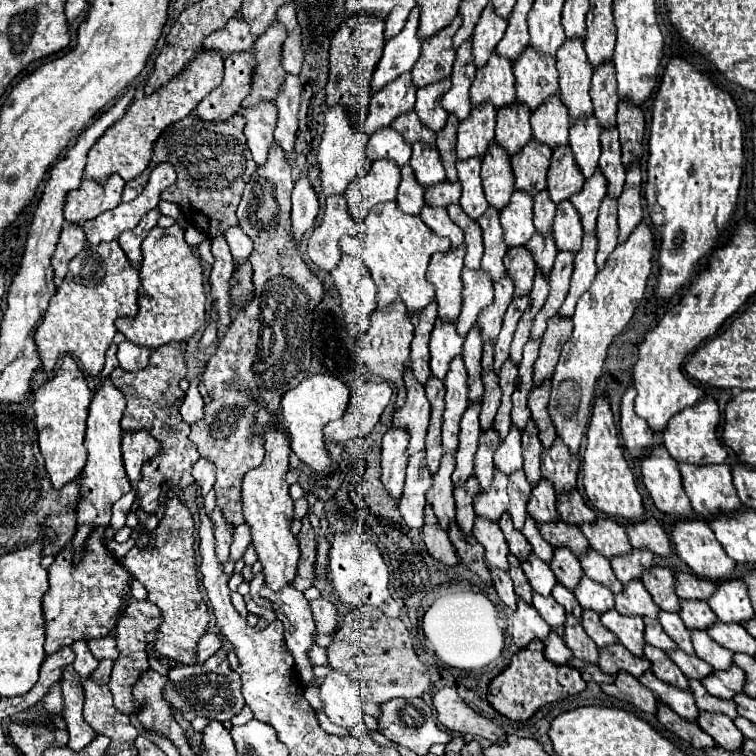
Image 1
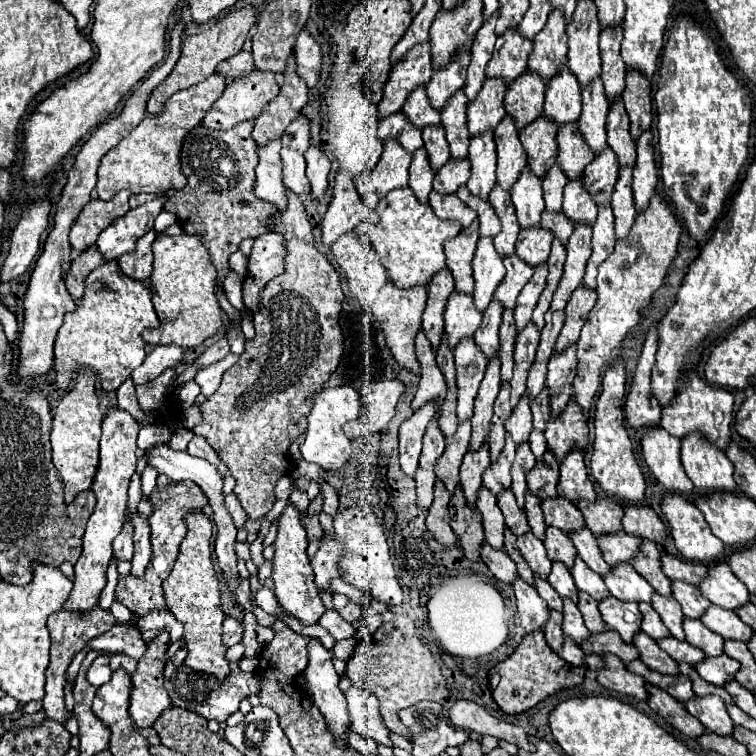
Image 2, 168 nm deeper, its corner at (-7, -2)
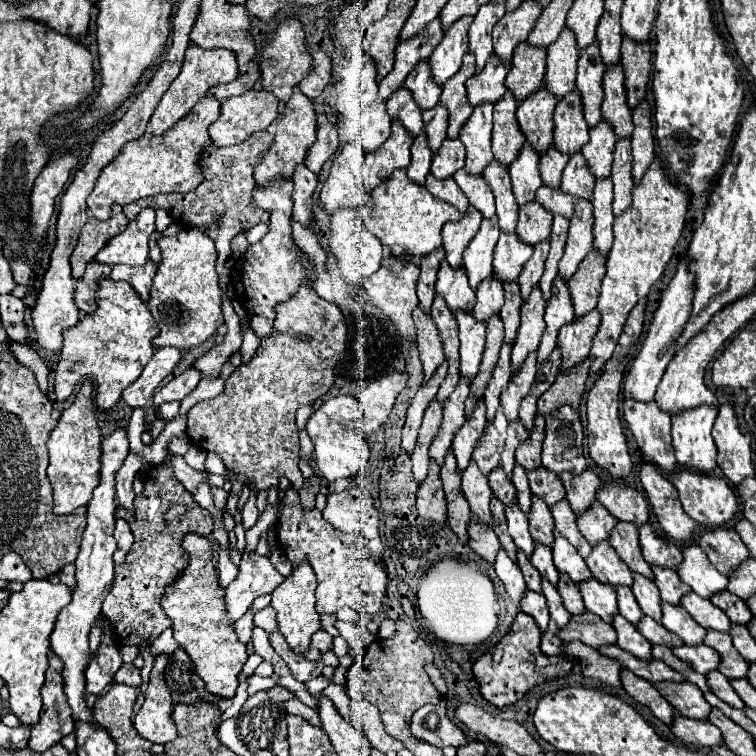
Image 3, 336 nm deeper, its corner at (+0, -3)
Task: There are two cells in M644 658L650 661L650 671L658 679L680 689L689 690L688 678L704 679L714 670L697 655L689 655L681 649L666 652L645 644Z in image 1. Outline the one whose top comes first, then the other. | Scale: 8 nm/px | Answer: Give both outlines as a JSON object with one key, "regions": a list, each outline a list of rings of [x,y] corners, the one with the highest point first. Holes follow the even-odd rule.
{"regions":[[[[645,644],[644,646],[644,658],[650,661],[650,671],[661,679],[661,681],[675,685],[680,689],[688,689],[688,677],[685,677],[681,669],[677,667],[677,664],[668,657],[666,651],[657,649],[653,645]]],[[[681,649],[671,650],[667,652],[667,655],[677,664],[677,667],[681,669],[685,677],[688,678],[704,679],[704,677],[707,677],[714,670],[709,664],[697,657],[697,655],[689,655],[689,653]]]]}

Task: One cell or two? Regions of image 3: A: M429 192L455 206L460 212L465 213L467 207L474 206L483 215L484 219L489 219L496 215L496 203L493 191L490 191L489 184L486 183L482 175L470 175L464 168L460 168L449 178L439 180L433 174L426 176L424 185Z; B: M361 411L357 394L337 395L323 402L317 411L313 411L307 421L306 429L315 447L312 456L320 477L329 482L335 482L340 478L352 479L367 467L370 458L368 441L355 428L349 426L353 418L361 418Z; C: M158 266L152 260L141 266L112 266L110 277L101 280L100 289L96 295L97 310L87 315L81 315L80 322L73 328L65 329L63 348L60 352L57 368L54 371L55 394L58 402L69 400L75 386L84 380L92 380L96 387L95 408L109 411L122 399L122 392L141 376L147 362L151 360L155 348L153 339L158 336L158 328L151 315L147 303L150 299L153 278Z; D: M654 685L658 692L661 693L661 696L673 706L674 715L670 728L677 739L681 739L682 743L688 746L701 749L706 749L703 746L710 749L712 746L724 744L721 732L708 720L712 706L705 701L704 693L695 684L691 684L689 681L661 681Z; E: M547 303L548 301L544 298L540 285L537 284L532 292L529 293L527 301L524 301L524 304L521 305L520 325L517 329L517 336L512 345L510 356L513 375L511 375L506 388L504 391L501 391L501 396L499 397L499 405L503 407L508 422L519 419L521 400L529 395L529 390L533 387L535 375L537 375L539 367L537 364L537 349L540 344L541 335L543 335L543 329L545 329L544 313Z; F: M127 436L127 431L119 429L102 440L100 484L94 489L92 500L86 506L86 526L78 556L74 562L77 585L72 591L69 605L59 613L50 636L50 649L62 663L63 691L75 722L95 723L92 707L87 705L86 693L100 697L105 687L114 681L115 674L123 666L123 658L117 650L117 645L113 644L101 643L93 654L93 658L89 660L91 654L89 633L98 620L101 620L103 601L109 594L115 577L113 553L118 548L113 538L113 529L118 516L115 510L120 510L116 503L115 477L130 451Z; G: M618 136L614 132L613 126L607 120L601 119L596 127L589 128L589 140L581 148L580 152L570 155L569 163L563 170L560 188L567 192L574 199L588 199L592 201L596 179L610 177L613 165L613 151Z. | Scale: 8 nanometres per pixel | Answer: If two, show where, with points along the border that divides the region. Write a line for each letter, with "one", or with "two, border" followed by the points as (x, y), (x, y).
A: two, border (453, 177), (457, 186), (466, 196), (469, 205)
B: one
C: two, border (109, 277), (125, 281), (145, 304)
D: two, border (674, 711), (676, 710), (694, 719), (707, 720)
E: two, border (536, 351), (533, 351), (513, 371)
F: two, border (90, 660), (84, 672), (86, 692)
G: two, border (580, 151), (585, 158), (586, 166), (596, 178)

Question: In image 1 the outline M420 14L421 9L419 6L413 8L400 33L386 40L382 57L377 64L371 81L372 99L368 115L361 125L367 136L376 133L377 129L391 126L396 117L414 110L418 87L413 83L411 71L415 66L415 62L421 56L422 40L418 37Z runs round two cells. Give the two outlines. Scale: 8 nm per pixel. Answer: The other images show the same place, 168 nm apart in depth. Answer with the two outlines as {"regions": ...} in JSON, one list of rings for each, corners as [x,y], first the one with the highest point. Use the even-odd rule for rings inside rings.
{"regions":[[[[416,6],[400,33],[386,40],[382,57],[375,69],[371,85],[372,94],[380,91],[399,75],[411,72],[421,56],[422,40],[418,37],[421,9]]],[[[407,72],[372,94],[367,118],[361,125],[367,136],[391,126],[396,117],[414,110],[416,91],[418,87],[413,83],[412,74]]]]}

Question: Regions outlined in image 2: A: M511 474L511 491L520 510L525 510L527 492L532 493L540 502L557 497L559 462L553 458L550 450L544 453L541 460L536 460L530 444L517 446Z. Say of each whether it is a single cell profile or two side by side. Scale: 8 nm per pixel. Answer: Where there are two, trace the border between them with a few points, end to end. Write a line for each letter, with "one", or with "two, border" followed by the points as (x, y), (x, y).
A: two, border (537, 460), (526, 474), (527, 491)

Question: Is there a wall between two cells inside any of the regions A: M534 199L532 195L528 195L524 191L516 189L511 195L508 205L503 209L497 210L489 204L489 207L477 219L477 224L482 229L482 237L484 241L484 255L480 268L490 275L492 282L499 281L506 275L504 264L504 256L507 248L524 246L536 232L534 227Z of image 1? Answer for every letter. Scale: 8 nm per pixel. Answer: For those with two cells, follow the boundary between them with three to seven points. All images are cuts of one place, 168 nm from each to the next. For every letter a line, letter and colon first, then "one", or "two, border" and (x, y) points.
A: two, border (500, 210), (499, 221), (507, 247)

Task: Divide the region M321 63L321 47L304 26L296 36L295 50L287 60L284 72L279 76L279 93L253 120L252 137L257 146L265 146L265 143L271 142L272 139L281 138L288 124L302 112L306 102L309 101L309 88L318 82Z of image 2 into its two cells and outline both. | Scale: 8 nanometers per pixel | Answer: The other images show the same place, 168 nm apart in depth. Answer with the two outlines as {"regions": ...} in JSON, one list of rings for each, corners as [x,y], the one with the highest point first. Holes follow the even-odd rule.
{"regions":[[[[306,26],[301,28],[296,36],[295,50],[292,55],[295,56],[297,74],[306,82],[308,88],[314,87],[320,75],[322,53],[319,43],[310,36]]],[[[292,55],[286,62],[283,74],[279,76],[279,93],[272,102],[264,106],[261,114],[254,118],[252,137],[257,146],[265,146],[265,143],[271,142],[272,139],[281,138],[288,124],[302,112],[306,102],[309,101],[309,88],[297,74],[296,69],[295,56]]]]}

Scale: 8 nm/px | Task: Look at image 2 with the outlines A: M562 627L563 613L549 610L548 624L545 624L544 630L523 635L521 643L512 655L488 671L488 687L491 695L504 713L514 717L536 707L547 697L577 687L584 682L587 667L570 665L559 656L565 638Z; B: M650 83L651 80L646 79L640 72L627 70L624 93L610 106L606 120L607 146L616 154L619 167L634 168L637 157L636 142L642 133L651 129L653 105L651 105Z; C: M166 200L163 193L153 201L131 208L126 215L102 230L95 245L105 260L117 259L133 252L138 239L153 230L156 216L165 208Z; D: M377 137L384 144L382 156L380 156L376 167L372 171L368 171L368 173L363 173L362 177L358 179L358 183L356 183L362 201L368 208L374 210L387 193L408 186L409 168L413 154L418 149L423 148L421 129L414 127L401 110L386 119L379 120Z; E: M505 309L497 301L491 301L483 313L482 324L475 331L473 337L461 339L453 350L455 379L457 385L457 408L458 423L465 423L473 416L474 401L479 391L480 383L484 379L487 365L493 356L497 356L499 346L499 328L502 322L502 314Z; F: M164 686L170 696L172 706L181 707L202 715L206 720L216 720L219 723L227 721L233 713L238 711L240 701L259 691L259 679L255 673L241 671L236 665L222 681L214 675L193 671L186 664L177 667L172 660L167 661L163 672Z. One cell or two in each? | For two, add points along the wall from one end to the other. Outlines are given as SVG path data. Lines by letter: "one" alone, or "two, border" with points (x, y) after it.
A: two, border (543, 630), (546, 643), (554, 651), (558, 652)
B: two, border (619, 99), (623, 103), (629, 120), (629, 135), (635, 142)
C: one
D: two, border (383, 142), (388, 138), (394, 138), (405, 150), (412, 154)
E: two, border (473, 337), (473, 343), (488, 362)
F: one

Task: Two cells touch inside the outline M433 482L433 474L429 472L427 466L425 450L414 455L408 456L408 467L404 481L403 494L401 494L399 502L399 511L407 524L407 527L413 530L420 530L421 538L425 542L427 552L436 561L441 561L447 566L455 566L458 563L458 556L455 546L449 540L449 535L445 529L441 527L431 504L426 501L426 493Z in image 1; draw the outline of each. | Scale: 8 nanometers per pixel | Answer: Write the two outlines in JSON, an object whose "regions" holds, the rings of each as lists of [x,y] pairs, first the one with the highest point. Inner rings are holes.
{"regions":[[[[425,450],[408,456],[408,467],[404,481],[403,494],[399,502],[399,511],[413,530],[420,530],[424,524],[424,509],[428,502],[426,493],[433,482],[433,474],[427,466]]],[[[431,504],[425,506],[424,524],[420,529],[420,534],[431,557],[447,566],[457,565],[459,560],[455,546],[449,540],[447,531],[439,524]]]]}

